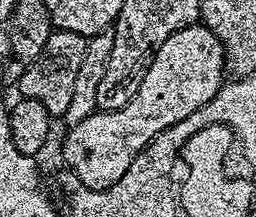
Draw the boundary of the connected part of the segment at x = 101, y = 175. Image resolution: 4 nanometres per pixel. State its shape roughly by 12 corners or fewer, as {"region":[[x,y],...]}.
{"region":[[198,22],[159,46],[123,110],[68,129],[64,167],[107,190],[215,98],[225,51]]}

